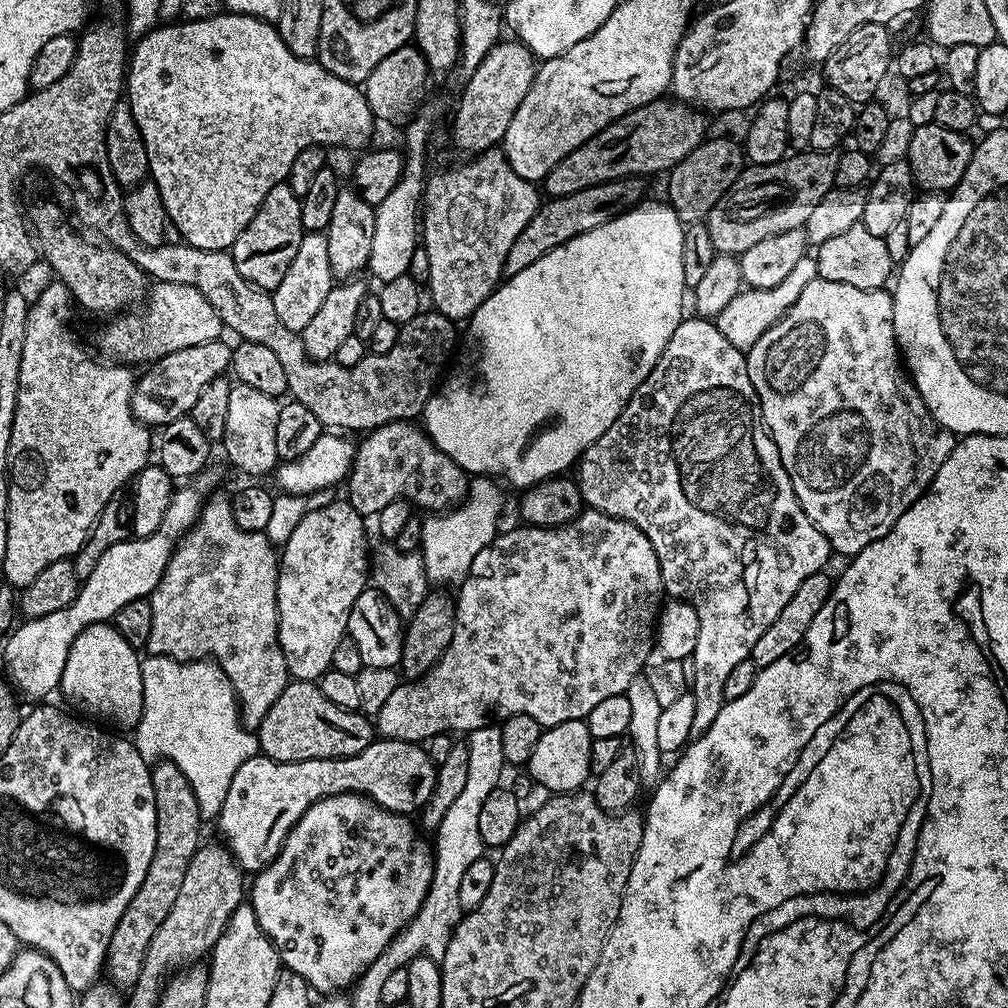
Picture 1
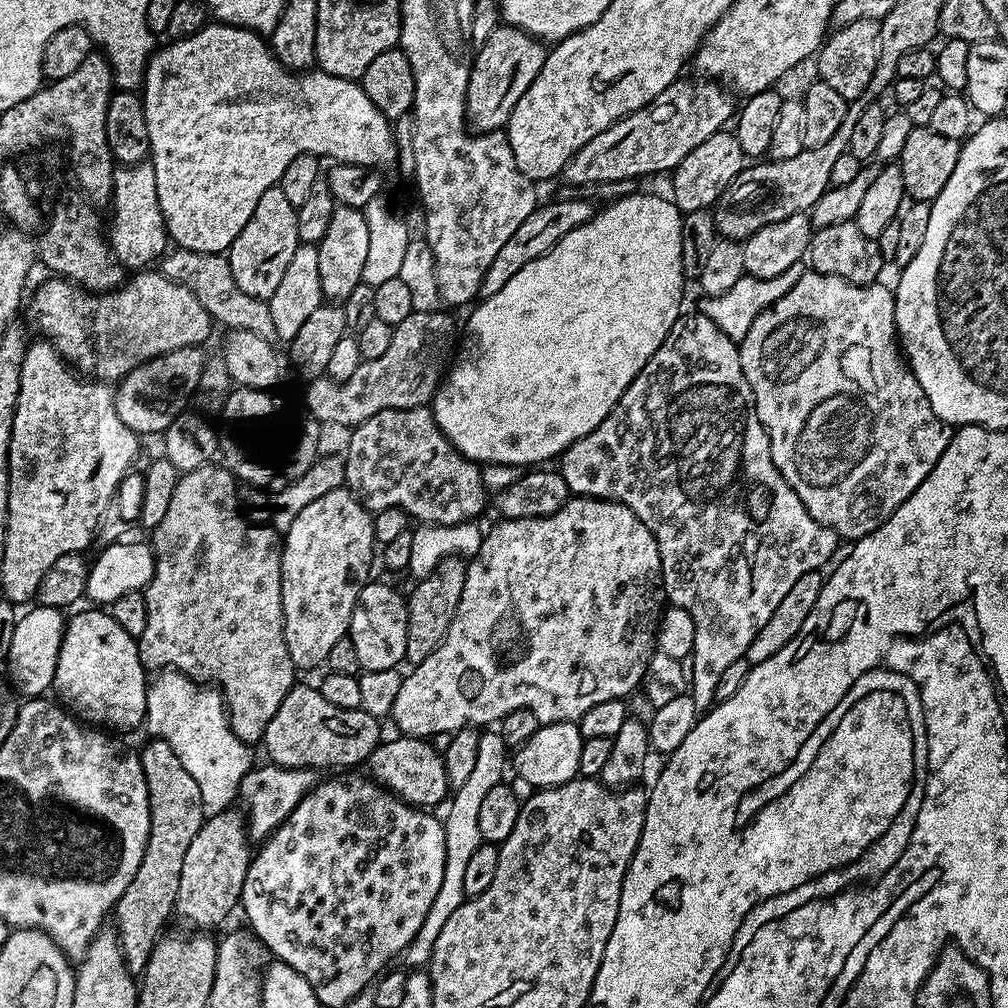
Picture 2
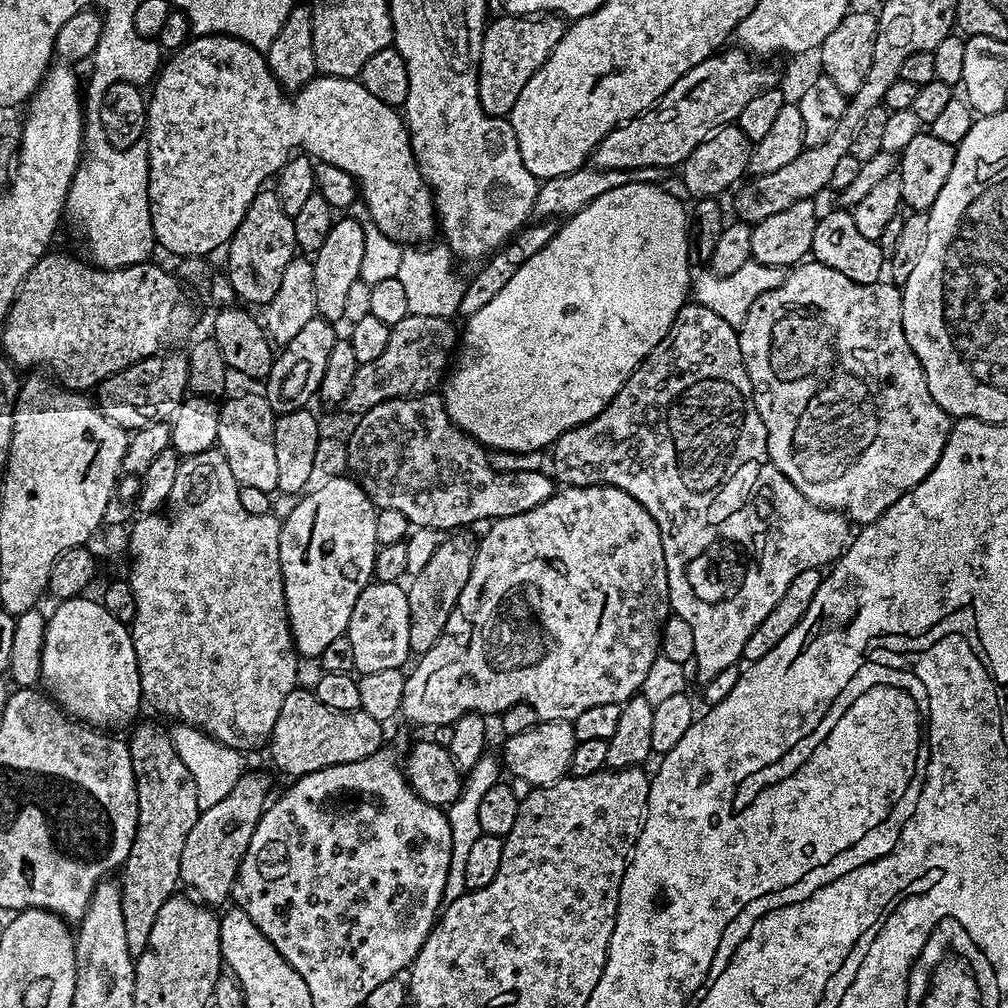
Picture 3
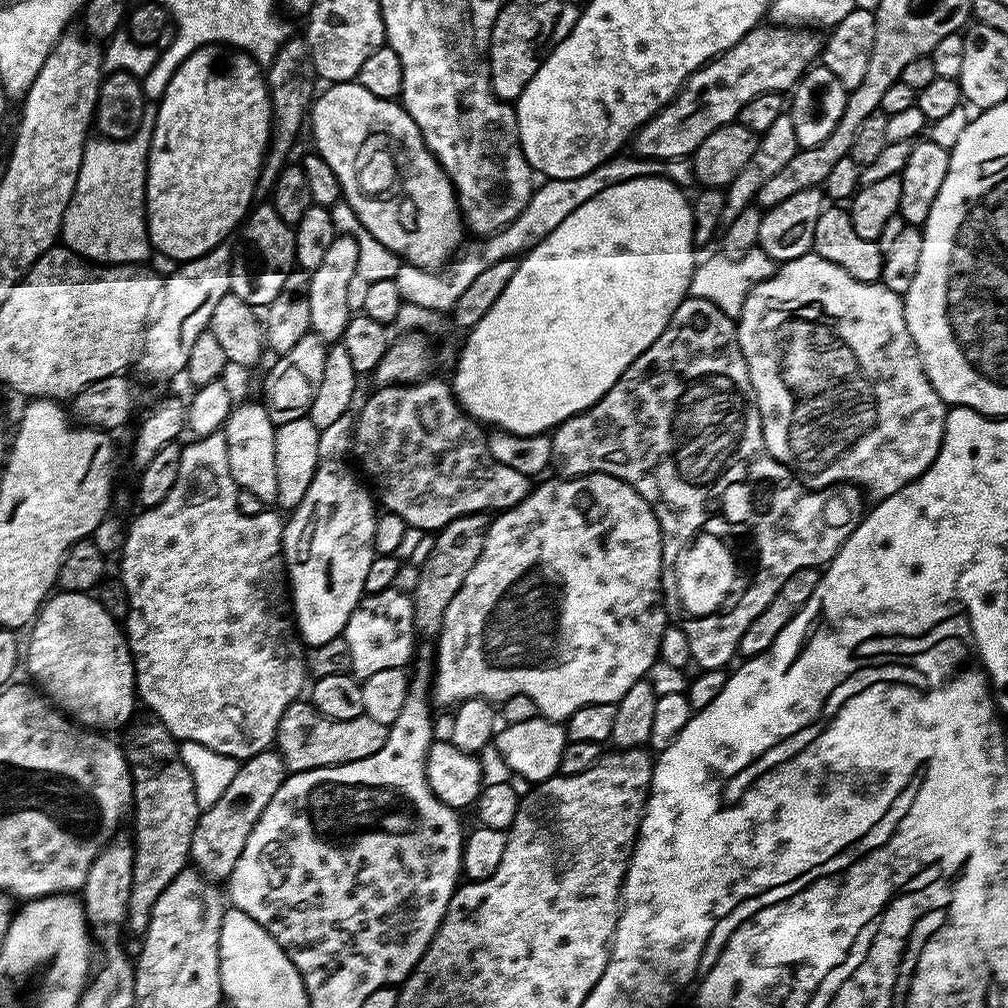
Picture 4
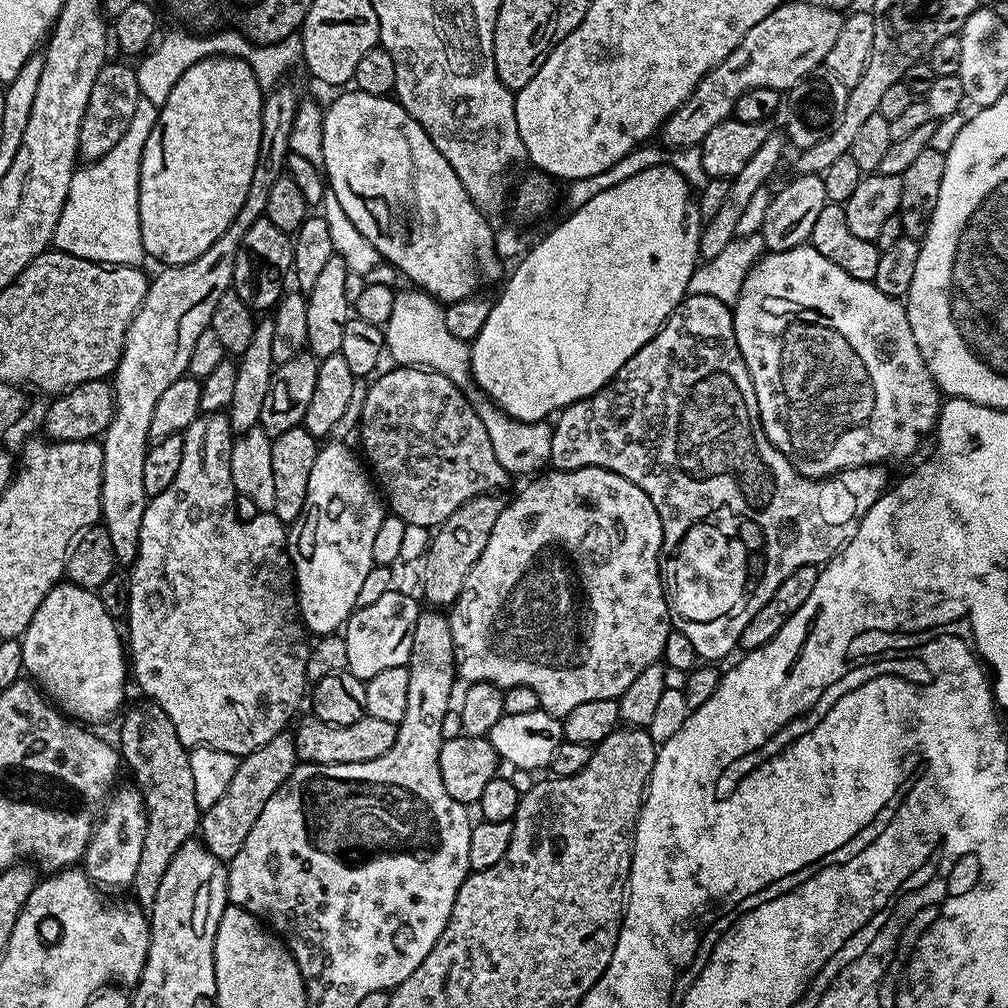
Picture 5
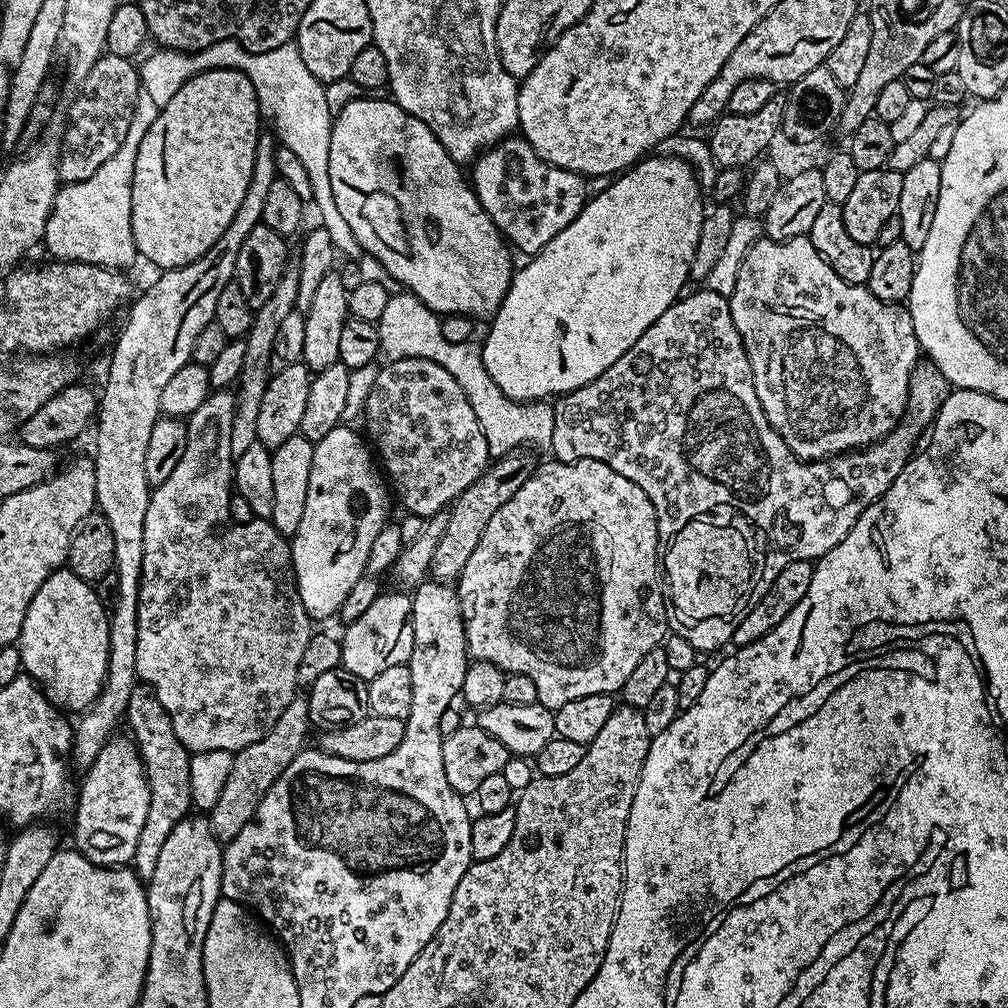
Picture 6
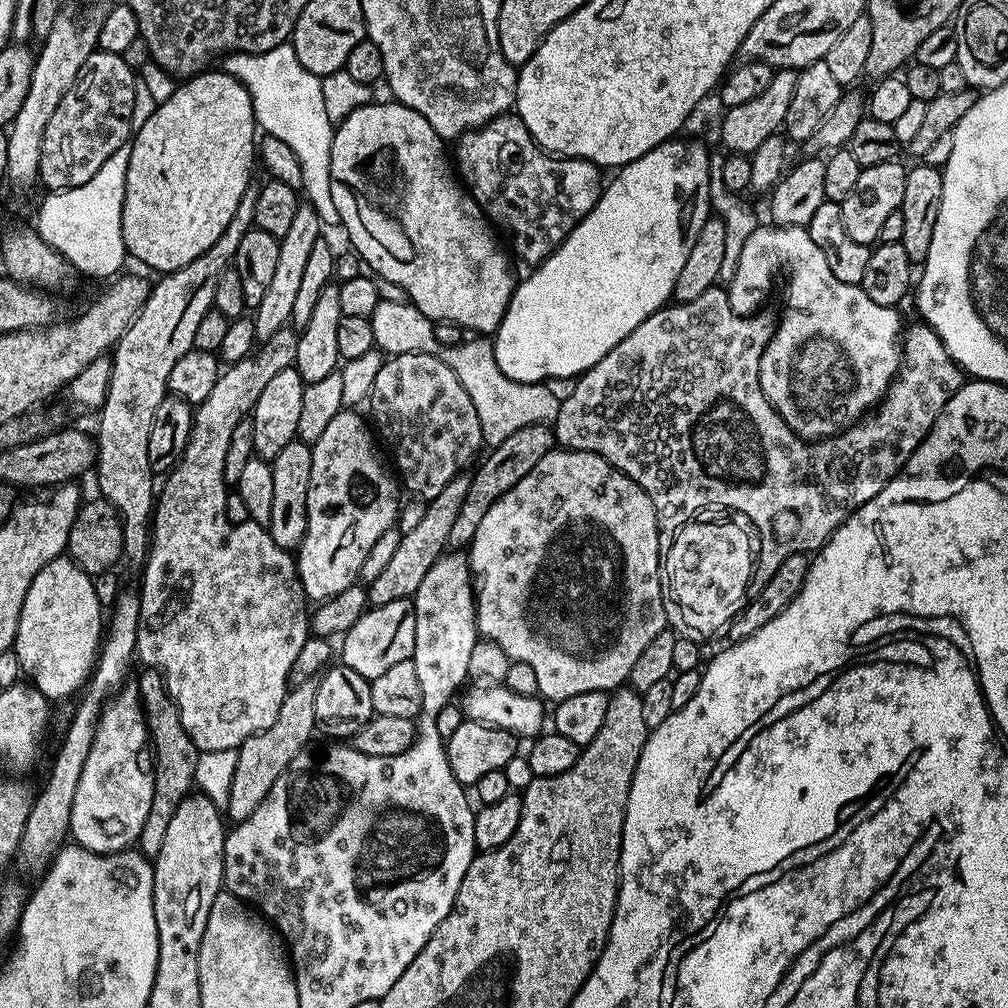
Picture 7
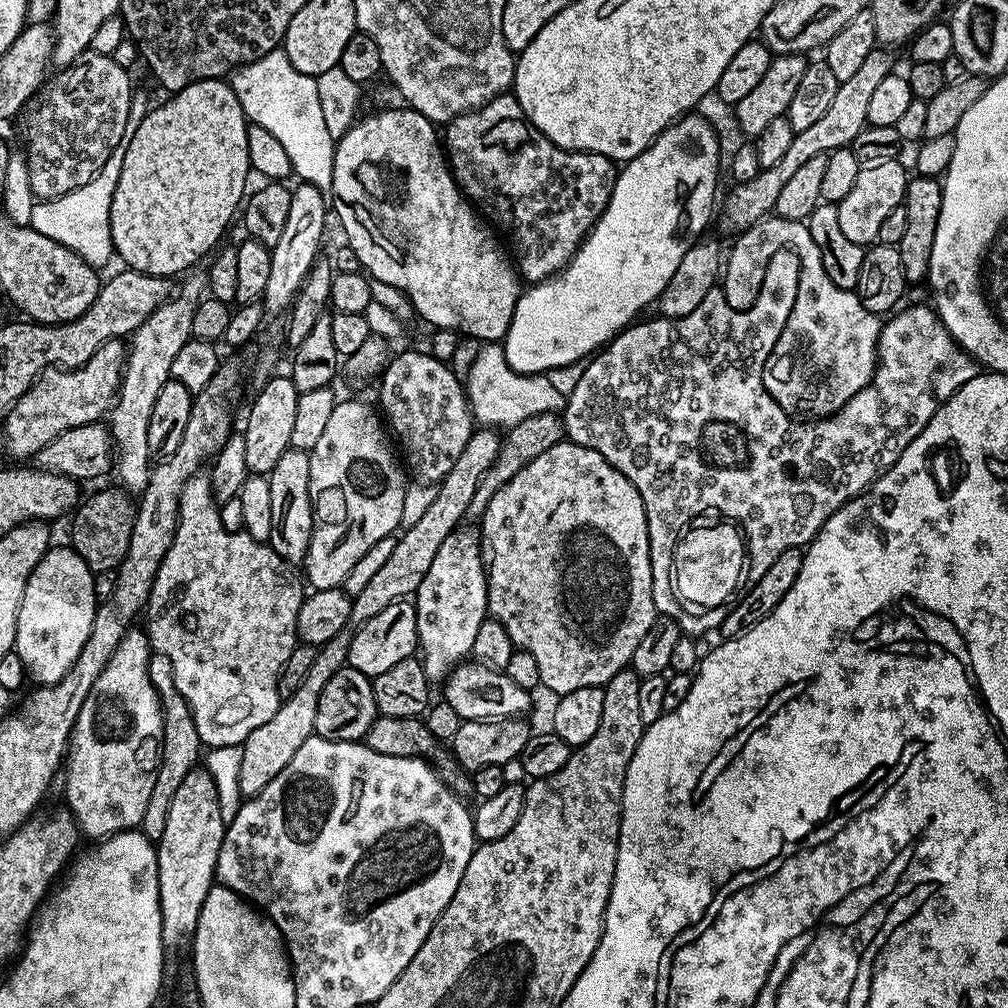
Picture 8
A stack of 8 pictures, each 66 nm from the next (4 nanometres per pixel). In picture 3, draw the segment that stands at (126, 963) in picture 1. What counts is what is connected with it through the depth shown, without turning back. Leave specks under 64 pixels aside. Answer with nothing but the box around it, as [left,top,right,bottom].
[118,720,202,957]

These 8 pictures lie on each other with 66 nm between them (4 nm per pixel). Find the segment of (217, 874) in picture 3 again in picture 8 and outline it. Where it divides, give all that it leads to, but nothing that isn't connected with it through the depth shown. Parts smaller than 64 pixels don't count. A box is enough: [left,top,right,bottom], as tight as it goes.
[238,630,352,797]

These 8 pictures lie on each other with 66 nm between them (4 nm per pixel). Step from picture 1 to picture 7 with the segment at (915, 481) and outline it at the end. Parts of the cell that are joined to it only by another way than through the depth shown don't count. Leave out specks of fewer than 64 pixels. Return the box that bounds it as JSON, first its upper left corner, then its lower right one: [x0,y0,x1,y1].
[726,226,902,442]

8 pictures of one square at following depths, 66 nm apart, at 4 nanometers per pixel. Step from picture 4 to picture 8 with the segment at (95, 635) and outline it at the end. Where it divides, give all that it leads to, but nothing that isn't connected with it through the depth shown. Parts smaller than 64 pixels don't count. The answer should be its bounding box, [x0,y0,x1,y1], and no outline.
[15,546,98,685]

